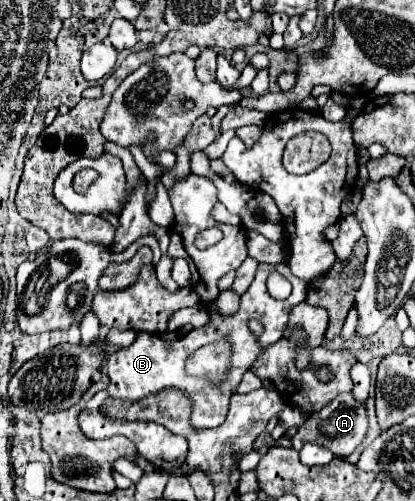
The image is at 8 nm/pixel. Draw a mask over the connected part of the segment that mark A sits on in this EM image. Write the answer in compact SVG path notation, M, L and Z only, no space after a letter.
M340 393L320 411L316 411L308 417L308 421L292 437L292 443L294 443L294 449L298 449L298 451L302 449L304 443L316 443L316 445L330 449L336 457L346 457L362 443L366 431L368 431L366 407L362 403L356 403L352 393Z

